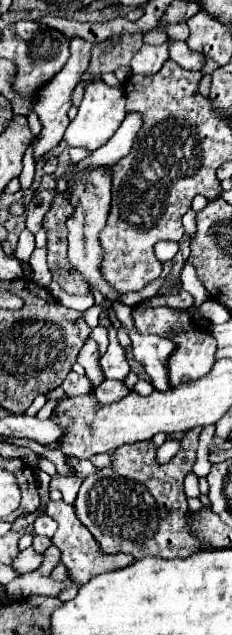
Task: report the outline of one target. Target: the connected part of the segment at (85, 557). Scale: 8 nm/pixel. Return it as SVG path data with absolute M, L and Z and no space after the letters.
M49 501L47 515L53 517L59 523L59 529L55 531L55 535L53 535L51 541L61 551L61 561L67 565L71 579L75 579L79 585L87 583L95 575L101 575L101 573L107 573L107 571L115 571L115 569L123 569L123 567L135 563L135 557L133 555L125 555L125 553L109 555L109 553L101 551L99 543L89 533L89 529L75 517L73 505L67 505L65 501Z

